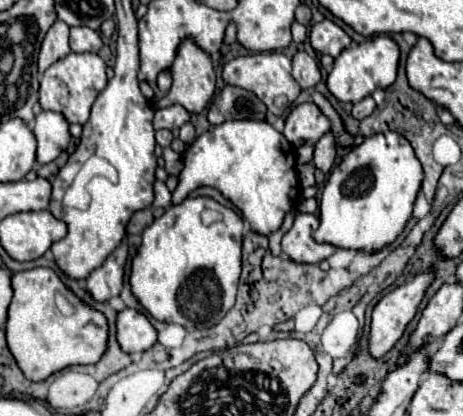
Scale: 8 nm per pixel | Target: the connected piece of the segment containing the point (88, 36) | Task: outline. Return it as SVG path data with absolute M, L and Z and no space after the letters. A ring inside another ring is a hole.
M78 26L70 28L70 48L72 52L98 52L102 48L102 38L96 30Z

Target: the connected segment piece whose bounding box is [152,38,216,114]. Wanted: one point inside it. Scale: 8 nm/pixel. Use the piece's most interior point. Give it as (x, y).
(194, 77)

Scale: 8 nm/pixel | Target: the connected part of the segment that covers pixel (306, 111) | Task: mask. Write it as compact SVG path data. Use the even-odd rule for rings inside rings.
M298 104L286 118L284 124L284 138L294 146L302 146L302 144L310 144L314 146L326 132L330 132L330 120L326 120L326 116L322 116L320 108L316 104Z

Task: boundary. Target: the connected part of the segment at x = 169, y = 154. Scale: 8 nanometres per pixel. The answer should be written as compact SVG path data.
M167 147L163 151L163 158L165 160L165 169L169 175L178 175L182 170L182 157L176 154L172 148Z

